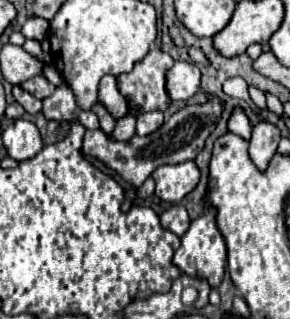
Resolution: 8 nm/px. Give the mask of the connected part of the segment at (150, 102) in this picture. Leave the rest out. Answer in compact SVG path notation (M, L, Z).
M151 48L147 52L147 56L143 60L139 60L131 72L119 74L117 76L117 84L119 84L119 92L129 100L129 96L133 96L133 100L137 100L137 104L141 104L141 112L149 112L149 110L167 110L171 100L165 92L165 70L173 66L173 58L169 54L165 54L159 48Z

